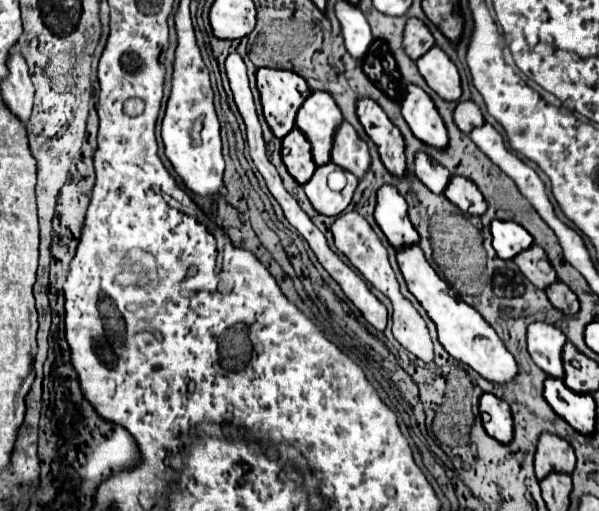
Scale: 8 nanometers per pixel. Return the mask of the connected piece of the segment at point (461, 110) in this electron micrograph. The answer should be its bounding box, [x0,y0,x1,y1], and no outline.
[454,101,484,133]

